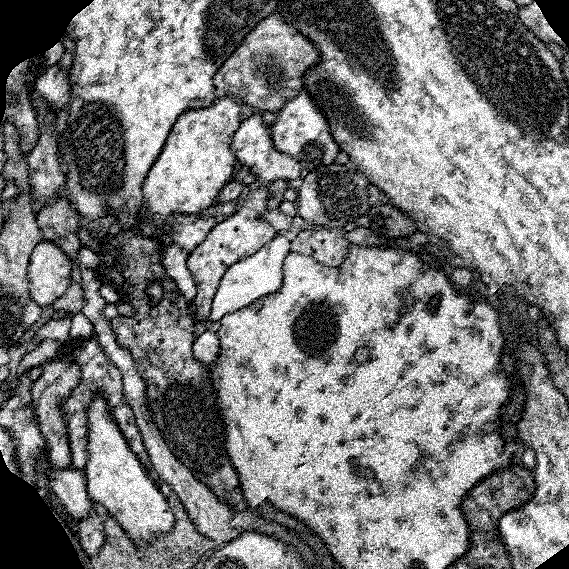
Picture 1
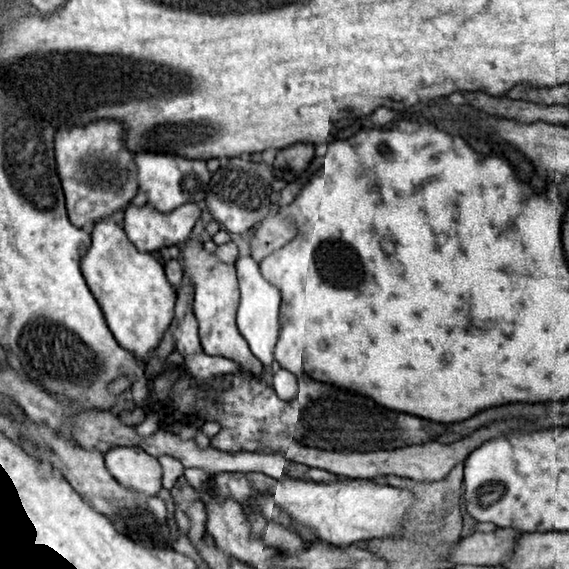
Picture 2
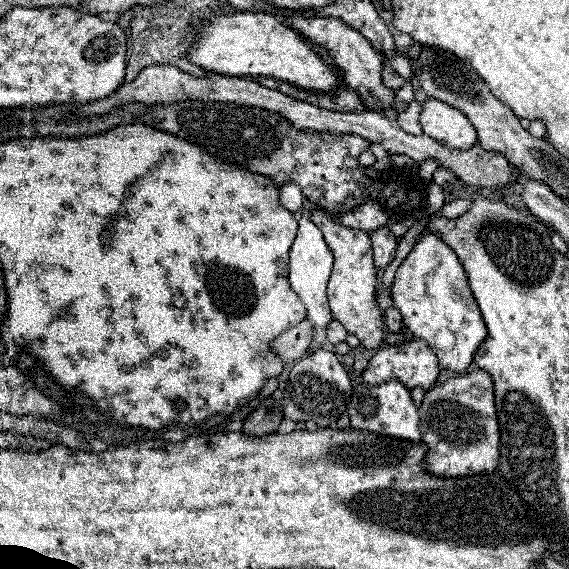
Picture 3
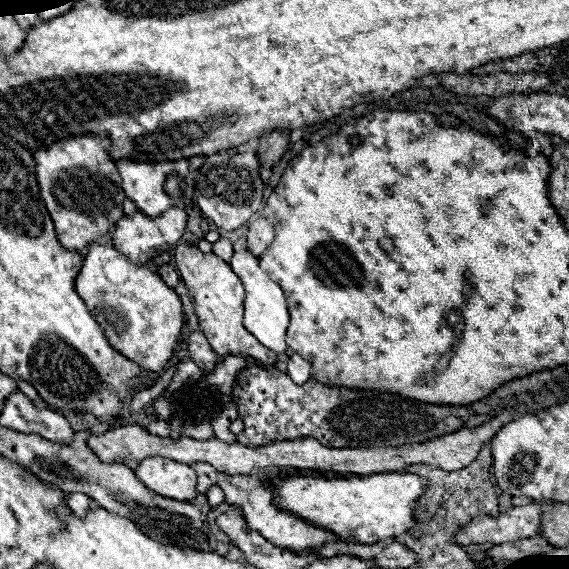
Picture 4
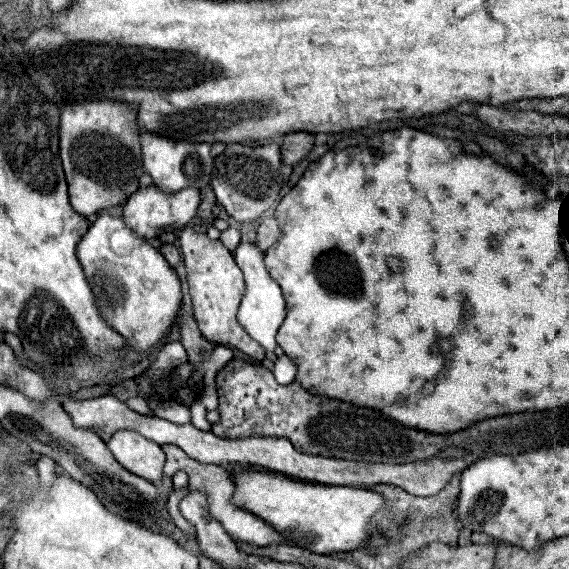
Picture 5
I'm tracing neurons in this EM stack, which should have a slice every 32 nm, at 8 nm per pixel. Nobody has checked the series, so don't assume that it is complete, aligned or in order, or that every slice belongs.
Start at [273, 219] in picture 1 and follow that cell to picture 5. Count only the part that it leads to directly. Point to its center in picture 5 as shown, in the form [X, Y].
[231, 237]

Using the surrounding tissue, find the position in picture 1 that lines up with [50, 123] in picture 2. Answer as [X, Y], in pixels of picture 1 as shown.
[282, 1]

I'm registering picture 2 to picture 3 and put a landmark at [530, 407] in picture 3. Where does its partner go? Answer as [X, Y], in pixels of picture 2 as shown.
[29, 193]

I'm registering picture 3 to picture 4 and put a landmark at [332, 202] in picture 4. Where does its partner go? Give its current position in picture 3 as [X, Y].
[218, 353]

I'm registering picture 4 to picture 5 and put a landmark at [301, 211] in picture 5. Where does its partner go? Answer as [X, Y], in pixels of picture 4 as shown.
[288, 209]

